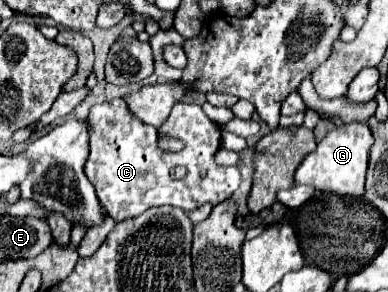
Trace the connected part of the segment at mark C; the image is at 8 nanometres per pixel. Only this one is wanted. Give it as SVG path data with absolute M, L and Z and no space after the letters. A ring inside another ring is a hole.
M123 98L93 106L87 120L89 158L85 162L85 176L95 186L101 206L116 222L165 204L183 208L185 212L197 210L203 204L215 206L227 200L241 182L237 168L215 164L215 154L221 146L221 126L211 122L197 104L175 104L161 128L143 124L127 110ZM159 132L179 138L185 148L177 154L161 152L157 148ZM201 172L205 172L203 178ZM179 173L183 173L183 177L177 178Z

